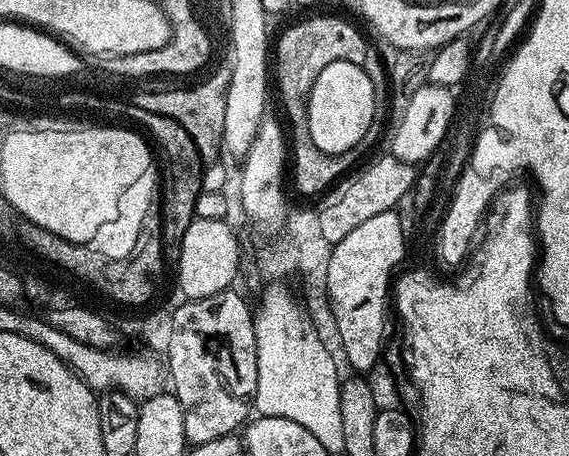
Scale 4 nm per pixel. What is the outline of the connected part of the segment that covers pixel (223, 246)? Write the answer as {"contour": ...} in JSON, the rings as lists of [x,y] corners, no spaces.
{"contour":[[[196,217],[189,231],[185,231],[185,239],[181,243],[177,262],[179,289],[184,293],[182,295],[184,298],[217,295],[236,284],[235,276],[239,273],[239,241],[227,224],[226,220]]]}

